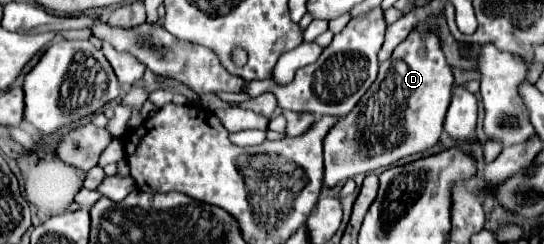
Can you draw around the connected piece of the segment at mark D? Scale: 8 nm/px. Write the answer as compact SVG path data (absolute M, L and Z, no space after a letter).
M427 26L415 28L407 40L403 40L393 56L379 66L379 76L371 84L371 88L363 94L359 104L339 122L331 128L331 132L325 138L325 178L323 188L335 188L339 182L353 178L357 174L369 174L379 168L387 168L395 164L397 160L411 156L415 152L423 152L431 148L443 130L443 120L447 114L447 106L451 100L451 86L453 86L453 74L449 64L445 62L439 38L429 32Z

